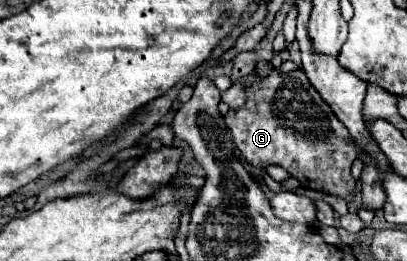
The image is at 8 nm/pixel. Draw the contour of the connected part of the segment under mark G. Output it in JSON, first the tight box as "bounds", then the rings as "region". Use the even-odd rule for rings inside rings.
{"bounds":[225,69,359,199],"region":[[[301,69],[291,73],[271,71],[267,79],[255,79],[245,91],[247,103],[225,115],[233,141],[253,167],[279,165],[297,177],[307,189],[349,199],[355,191],[351,163],[359,157],[347,127],[333,115],[331,107],[313,89]]]}

